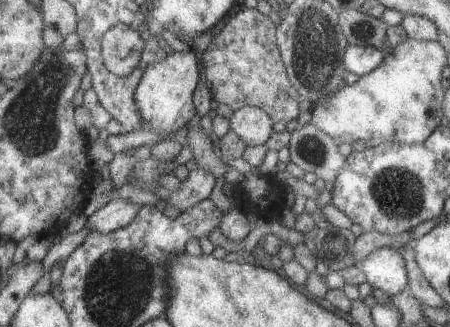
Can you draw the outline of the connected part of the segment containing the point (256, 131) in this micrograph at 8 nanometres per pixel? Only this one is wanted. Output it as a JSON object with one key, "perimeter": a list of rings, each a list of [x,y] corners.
{"perimeter":[[[242,106],[233,111],[228,121],[230,129],[246,147],[262,145],[272,132],[272,120],[257,107]]]}

